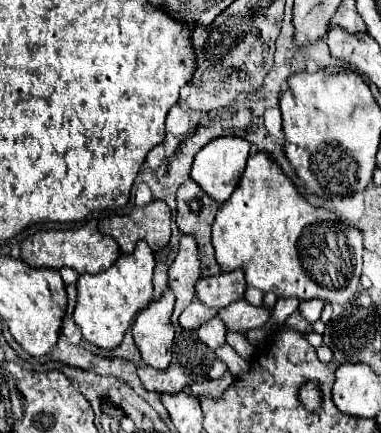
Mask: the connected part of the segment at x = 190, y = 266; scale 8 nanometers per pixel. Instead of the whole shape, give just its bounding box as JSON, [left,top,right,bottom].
[169,236,201,329]

